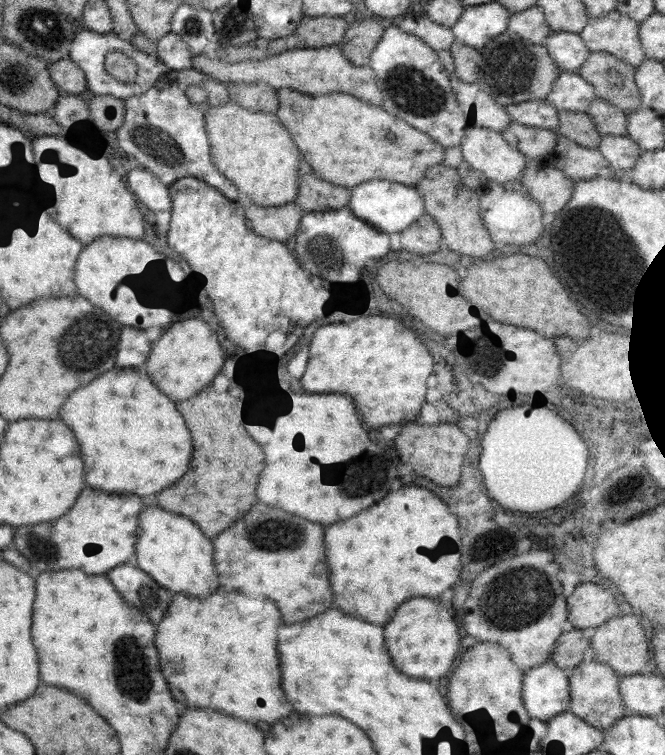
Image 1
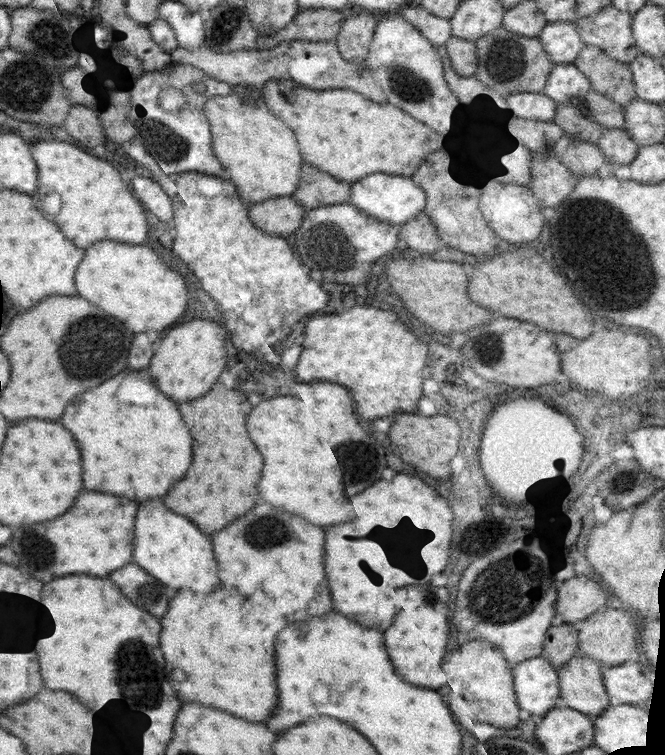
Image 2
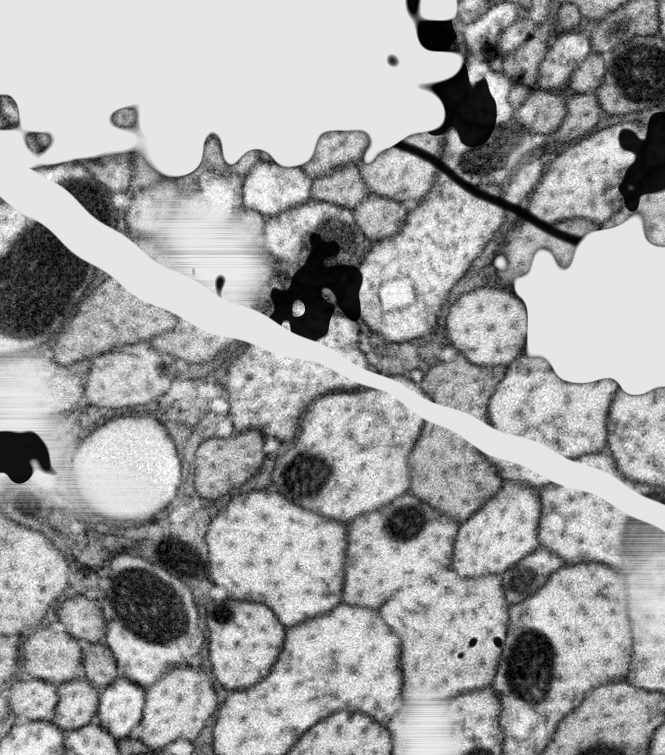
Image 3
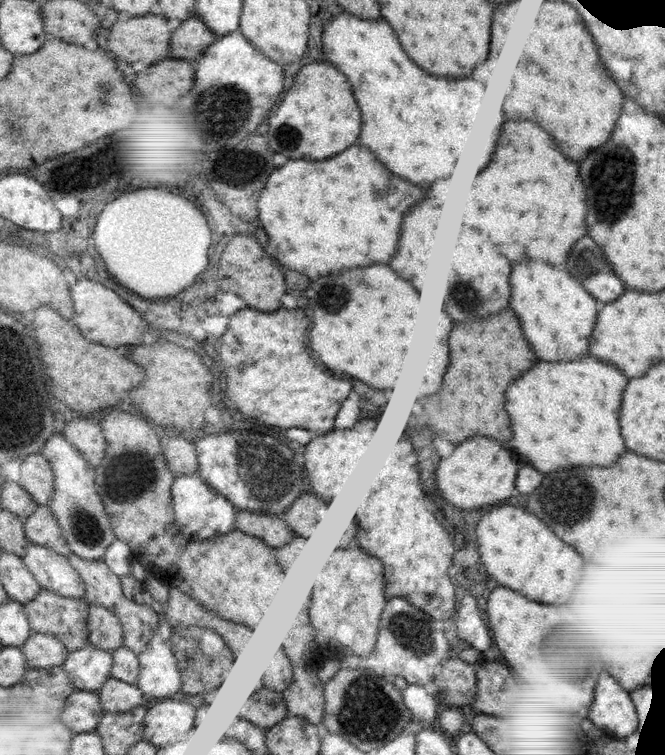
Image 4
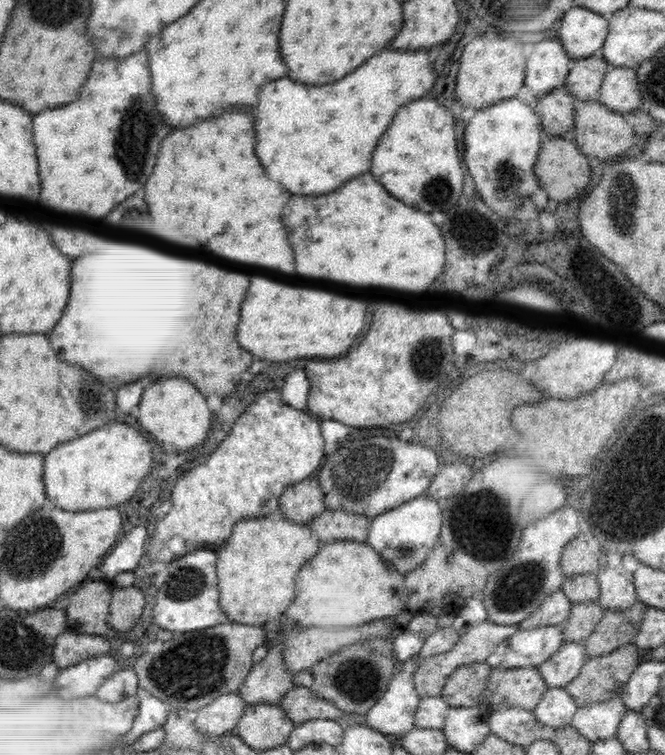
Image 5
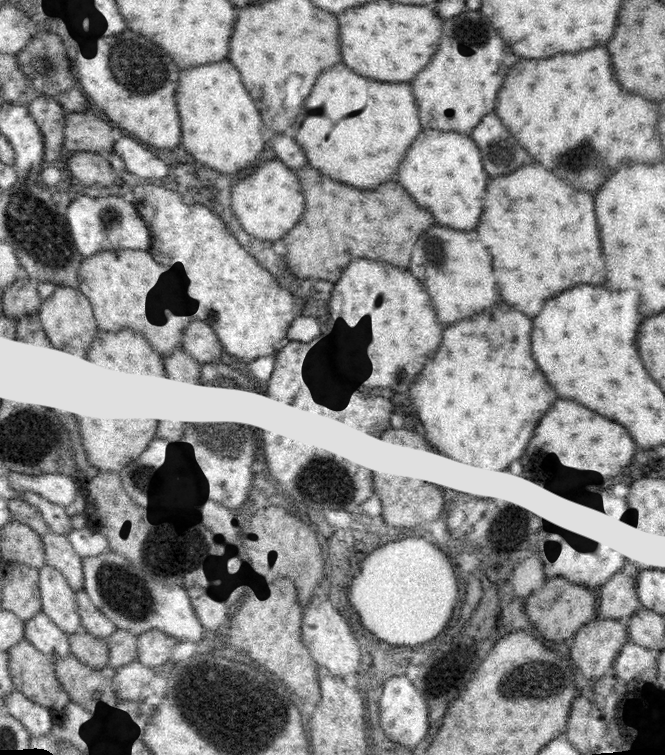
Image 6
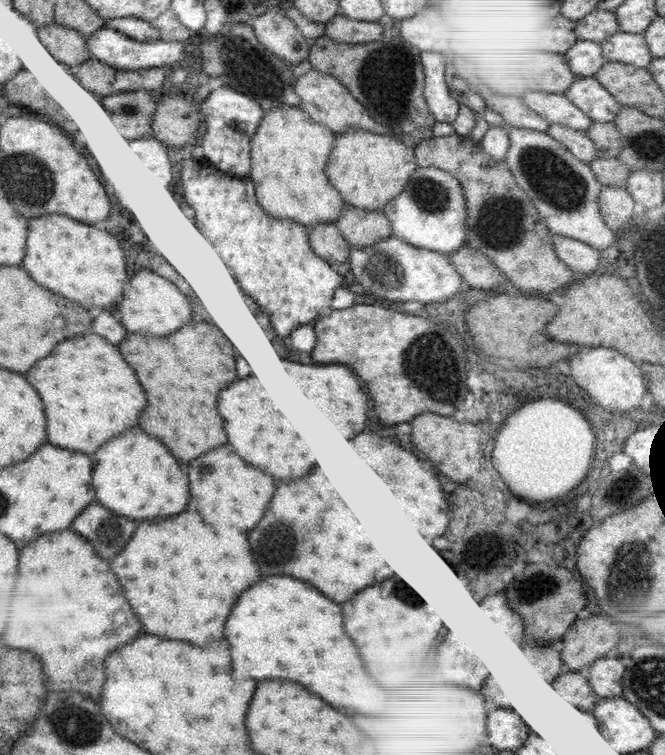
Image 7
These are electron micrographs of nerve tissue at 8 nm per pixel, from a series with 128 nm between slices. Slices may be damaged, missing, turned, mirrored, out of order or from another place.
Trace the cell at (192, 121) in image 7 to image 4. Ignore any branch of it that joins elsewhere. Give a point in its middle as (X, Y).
(456, 679)

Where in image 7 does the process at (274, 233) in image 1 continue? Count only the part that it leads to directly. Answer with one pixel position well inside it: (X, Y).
(326, 240)

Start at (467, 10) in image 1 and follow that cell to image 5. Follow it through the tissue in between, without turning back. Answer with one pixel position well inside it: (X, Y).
(465, 727)

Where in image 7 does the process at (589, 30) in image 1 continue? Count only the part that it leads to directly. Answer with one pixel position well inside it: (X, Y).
(629, 48)

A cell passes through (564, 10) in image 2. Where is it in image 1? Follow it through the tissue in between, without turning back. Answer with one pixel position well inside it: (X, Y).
(562, 3)

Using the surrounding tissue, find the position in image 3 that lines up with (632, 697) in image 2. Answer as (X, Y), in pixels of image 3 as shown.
(23, 714)

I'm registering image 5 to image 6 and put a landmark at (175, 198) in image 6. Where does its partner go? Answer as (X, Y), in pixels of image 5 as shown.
(166, 520)

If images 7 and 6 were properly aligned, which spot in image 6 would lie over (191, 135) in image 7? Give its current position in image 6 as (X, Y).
(110, 195)

